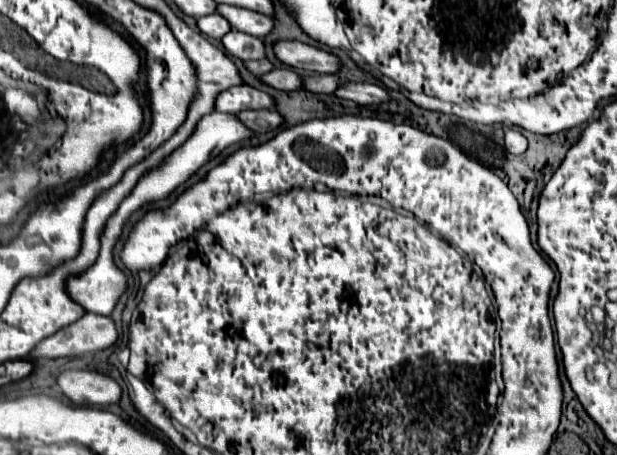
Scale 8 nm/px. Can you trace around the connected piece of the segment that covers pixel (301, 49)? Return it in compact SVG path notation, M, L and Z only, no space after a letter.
M277 40L273 44L275 58L295 70L309 70L319 74L333 74L339 70L339 60L315 46L297 40Z

